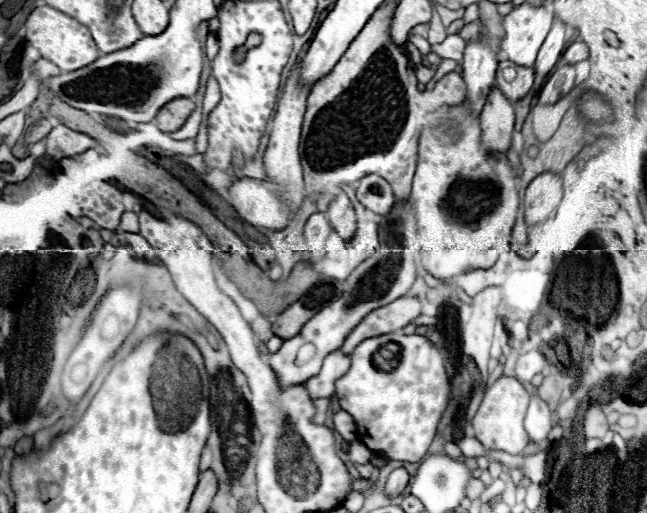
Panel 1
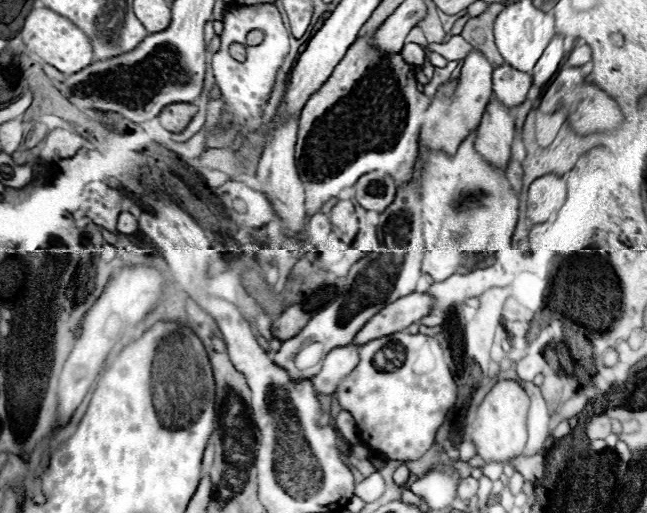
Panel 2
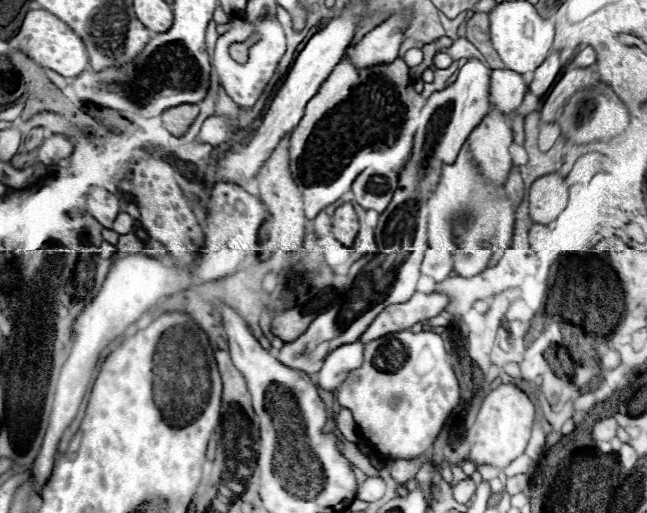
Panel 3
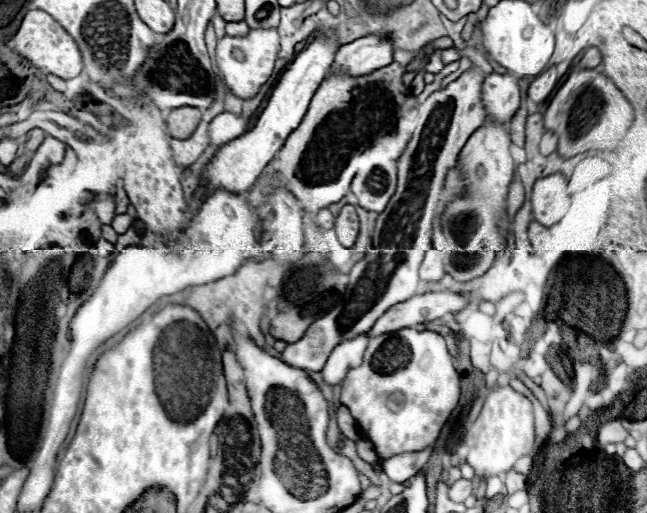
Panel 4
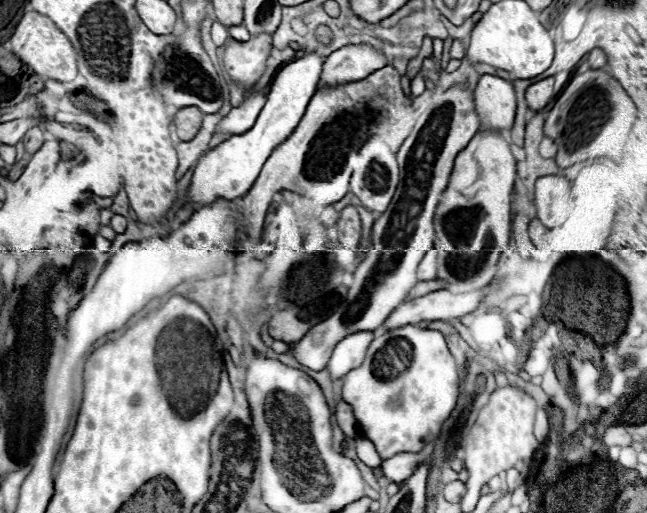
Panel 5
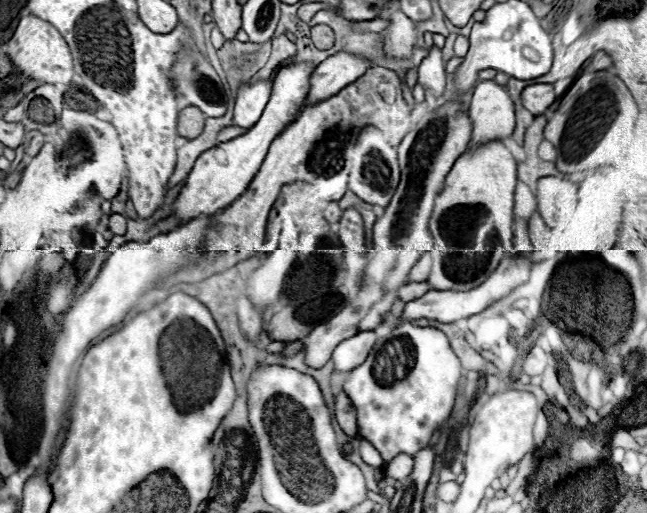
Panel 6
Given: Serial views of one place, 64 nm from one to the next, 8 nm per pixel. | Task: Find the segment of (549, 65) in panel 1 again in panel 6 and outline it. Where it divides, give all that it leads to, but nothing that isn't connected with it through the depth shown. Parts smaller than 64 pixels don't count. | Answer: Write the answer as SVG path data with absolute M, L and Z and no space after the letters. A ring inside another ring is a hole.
M534 84L528 86L522 92L522 104L526 110L530 110L534 116L544 114L544 110L556 100L554 86L552 84Z

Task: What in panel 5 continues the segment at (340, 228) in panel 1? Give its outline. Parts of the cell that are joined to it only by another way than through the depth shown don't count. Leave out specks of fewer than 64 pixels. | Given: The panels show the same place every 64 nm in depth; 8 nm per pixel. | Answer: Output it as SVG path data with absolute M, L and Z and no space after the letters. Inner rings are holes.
M346 206L340 212L336 228L338 228L340 244L348 250L356 250L360 244L360 230L362 228L360 228L360 218L358 218L358 212L354 206Z

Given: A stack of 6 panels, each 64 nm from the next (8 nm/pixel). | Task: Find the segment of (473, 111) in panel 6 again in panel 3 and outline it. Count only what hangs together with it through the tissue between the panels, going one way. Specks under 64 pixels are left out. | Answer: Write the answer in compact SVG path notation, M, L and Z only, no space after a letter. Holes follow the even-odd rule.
M492 70L490 76L490 100L492 106L504 110L504 114L520 108L524 94L528 92L528 84L522 74L514 70Z

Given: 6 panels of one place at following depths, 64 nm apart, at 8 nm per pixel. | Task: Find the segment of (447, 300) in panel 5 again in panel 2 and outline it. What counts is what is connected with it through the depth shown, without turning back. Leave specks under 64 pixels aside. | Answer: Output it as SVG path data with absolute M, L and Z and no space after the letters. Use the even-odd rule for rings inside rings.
M408 294L390 306L382 308L378 314L374 314L362 330L354 336L350 346L360 346L364 342L370 342L372 338L380 338L384 334L394 334L410 324L422 320L432 306L432 298L428 294Z

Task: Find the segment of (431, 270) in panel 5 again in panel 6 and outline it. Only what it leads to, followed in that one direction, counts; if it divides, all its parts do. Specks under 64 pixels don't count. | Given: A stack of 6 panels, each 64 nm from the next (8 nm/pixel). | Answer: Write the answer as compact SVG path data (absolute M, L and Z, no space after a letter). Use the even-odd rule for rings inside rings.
M424 254L420 258L420 262L412 268L412 274L410 274L410 282L424 282L428 276L430 276L430 268L432 268L432 262L430 262L430 256Z

